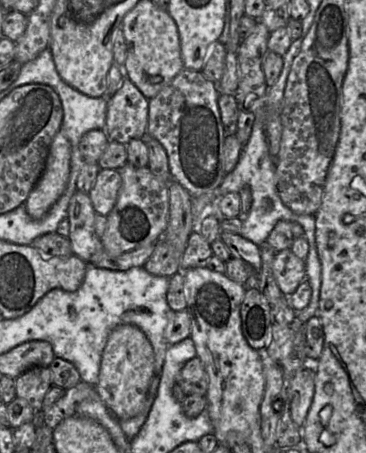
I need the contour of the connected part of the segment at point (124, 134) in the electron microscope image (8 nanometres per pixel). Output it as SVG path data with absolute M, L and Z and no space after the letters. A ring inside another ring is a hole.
M129 78L123 79L118 91L108 97L106 130L110 140L127 145L133 139L143 139L147 134L149 99L146 98Z

